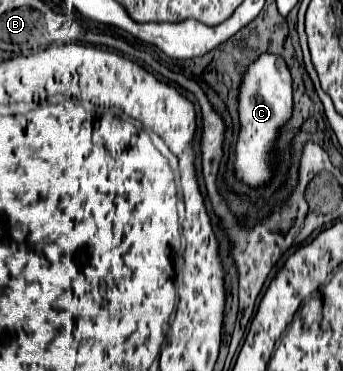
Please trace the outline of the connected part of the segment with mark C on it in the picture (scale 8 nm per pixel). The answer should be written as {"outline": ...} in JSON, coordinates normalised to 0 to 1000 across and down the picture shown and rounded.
{"outline":[[[767,143],[726,186],[703,229],[697,251],[697,321],[703,321],[703,358],[697,380],[685,391],[685,461],[691,477],[726,493],[732,504],[749,504],[761,493],[778,493],[784,466],[784,434],[778,412],[796,396],[796,380],[808,369],[813,342],[848,315],[848,197],[813,148]]]}

